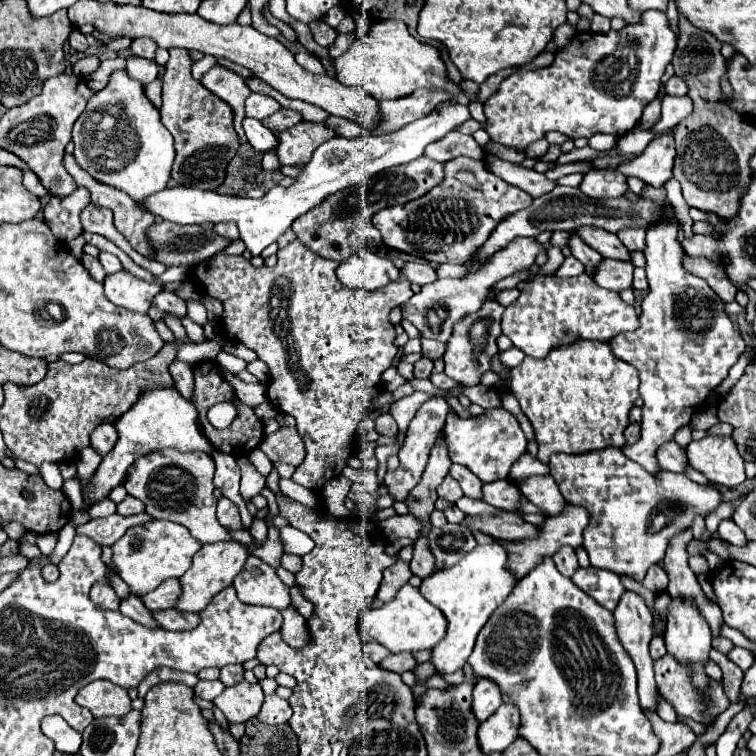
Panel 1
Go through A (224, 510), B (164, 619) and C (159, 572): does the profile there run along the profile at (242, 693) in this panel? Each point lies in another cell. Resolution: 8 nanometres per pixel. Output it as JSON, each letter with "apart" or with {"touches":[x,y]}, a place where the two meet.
{"A":"apart","B":"apart","C":"apart"}

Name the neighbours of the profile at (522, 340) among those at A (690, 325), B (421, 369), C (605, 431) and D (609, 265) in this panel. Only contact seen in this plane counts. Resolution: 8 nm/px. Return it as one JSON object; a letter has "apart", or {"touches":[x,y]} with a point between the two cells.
{"A":{"touches":[628,331]},"B":"apart","C":{"touches":[567,345]},"D":{"touches":[603,287]}}

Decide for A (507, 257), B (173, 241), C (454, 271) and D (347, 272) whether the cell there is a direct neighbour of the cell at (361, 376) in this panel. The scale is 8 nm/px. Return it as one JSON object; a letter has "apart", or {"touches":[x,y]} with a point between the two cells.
{"A":{"touches":[406,300]},"B":{"touches":[204,260]},"C":"apart","D":{"touches":[360,288]}}

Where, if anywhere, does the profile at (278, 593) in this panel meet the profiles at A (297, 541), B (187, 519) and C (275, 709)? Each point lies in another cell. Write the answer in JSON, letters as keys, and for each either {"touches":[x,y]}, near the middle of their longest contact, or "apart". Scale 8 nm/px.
{"A":"apart","B":"apart","C":"apart"}

